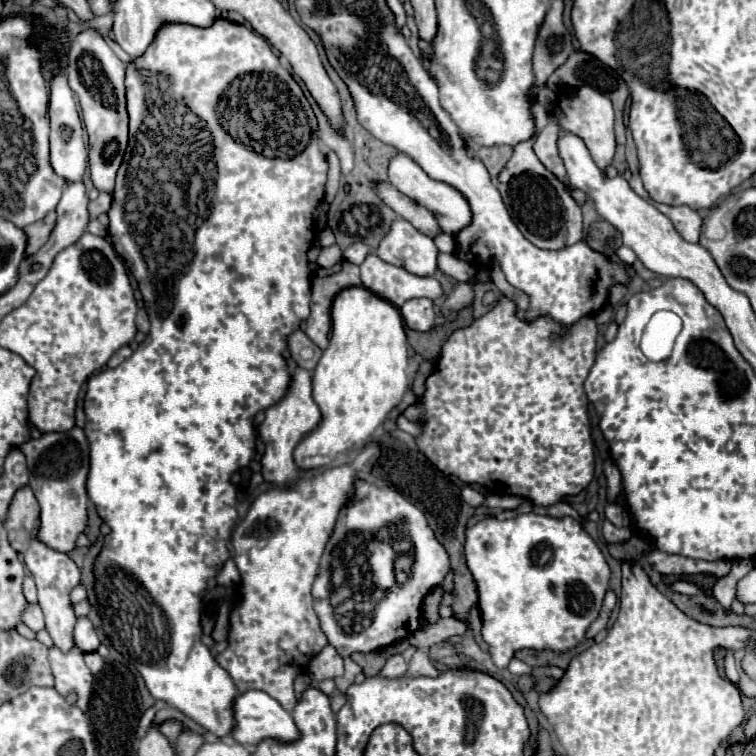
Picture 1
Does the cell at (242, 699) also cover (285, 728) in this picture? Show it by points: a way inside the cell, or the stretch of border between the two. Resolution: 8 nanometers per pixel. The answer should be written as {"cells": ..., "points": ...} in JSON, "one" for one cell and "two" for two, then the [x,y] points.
{"cells":"one","points":[[273,707],[286,727]]}

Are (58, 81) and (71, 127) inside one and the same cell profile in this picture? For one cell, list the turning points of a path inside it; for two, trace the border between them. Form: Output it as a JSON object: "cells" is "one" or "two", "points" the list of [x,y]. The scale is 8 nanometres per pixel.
{"cells":"one","points":[[66,104]]}

